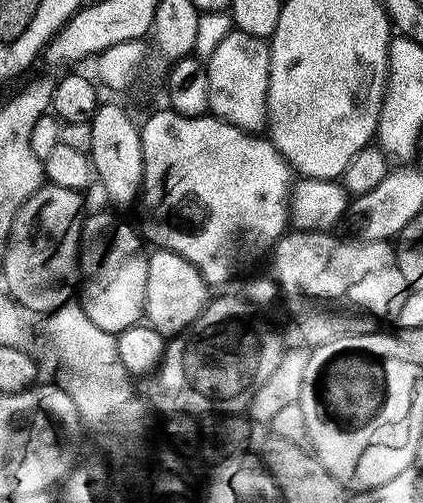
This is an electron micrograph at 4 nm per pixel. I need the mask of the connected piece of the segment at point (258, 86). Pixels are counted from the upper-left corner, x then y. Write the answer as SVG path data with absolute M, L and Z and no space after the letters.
M231 31L206 60L211 116L229 121L246 133L259 134L268 123L270 45L265 38Z

